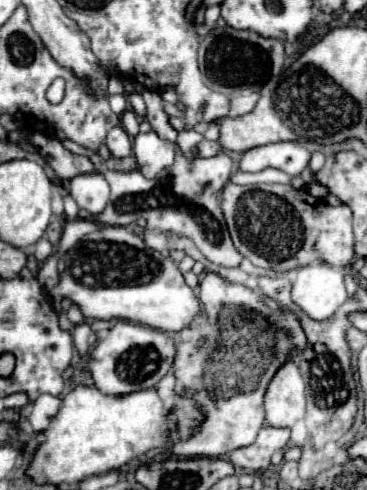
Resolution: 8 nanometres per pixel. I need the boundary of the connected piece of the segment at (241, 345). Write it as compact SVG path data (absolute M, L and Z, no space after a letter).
M207 272L203 280L199 282L199 302L203 306L201 314L181 332L177 332L177 356L173 364L175 374L175 392L193 398L199 404L199 410L205 412L205 422L199 426L199 430L187 438L173 444L173 452L179 456L225 456L227 452L233 452L233 448L243 448L253 444L259 430L265 424L265 408L263 408L263 396L267 392L269 382L273 380L275 372L295 356L295 350L303 350L307 346L305 332L295 318L293 312L281 308L275 310L267 304L267 296L261 294L261 290L251 290L241 284L227 282L219 274Z

